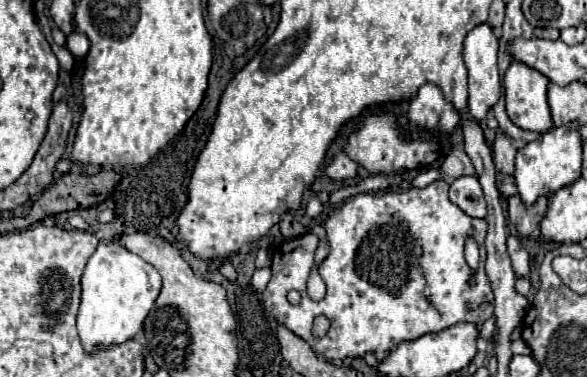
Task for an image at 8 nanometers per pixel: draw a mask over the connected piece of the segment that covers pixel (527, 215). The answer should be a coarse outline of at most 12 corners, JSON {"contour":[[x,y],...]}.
{"contour":[[519,196],[507,200],[509,222],[523,238],[539,240],[539,222],[547,210],[541,196],[523,206]]}

